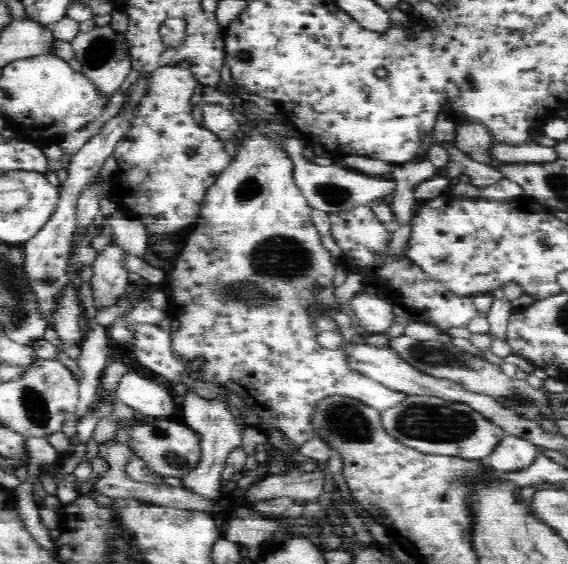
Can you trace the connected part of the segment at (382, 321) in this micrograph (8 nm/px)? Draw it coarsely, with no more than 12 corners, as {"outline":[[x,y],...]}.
{"outline":[[360,291],[350,299],[364,332],[383,335],[398,319],[392,304]]}

